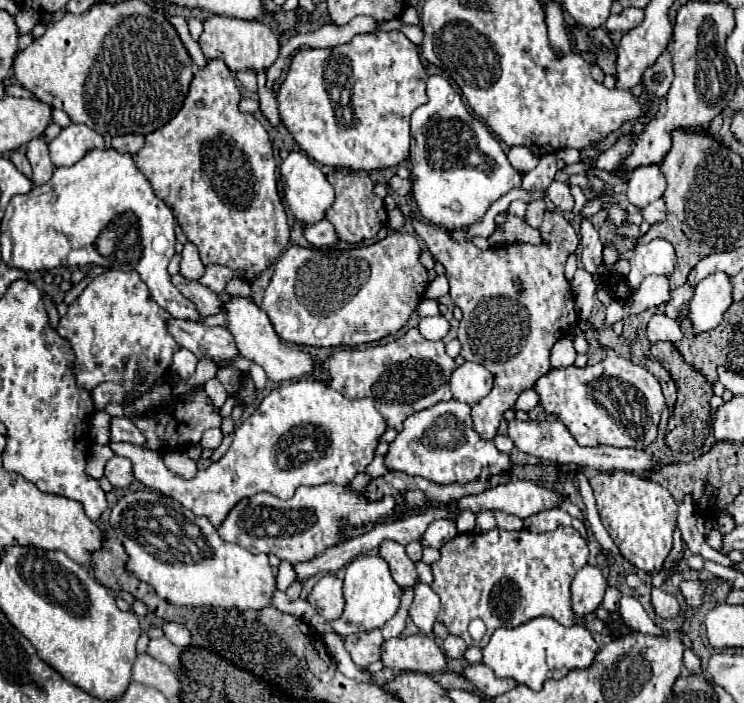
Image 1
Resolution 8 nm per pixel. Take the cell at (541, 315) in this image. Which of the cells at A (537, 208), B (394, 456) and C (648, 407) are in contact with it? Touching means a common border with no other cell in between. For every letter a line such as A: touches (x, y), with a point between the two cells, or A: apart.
A: touches (542, 218)
B: touches (475, 429)
C: touches (540, 377)

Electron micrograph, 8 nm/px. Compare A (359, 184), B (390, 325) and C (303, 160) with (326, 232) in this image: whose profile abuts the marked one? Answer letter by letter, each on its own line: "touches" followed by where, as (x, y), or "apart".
A: touches (333, 227)
B: touches (323, 246)
C: touches (312, 222)

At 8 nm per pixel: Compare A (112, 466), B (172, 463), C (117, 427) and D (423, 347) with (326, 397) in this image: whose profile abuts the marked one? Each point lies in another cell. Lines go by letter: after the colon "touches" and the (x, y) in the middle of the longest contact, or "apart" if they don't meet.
A: touches (130, 461)
B: touches (176, 474)
C: touches (127, 441)
D: touches (362, 398)

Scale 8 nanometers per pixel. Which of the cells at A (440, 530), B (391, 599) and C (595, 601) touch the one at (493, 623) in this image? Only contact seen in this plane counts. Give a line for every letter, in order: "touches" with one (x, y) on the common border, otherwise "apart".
A: touches (449, 539)
B: apart
C: touches (570, 589)

